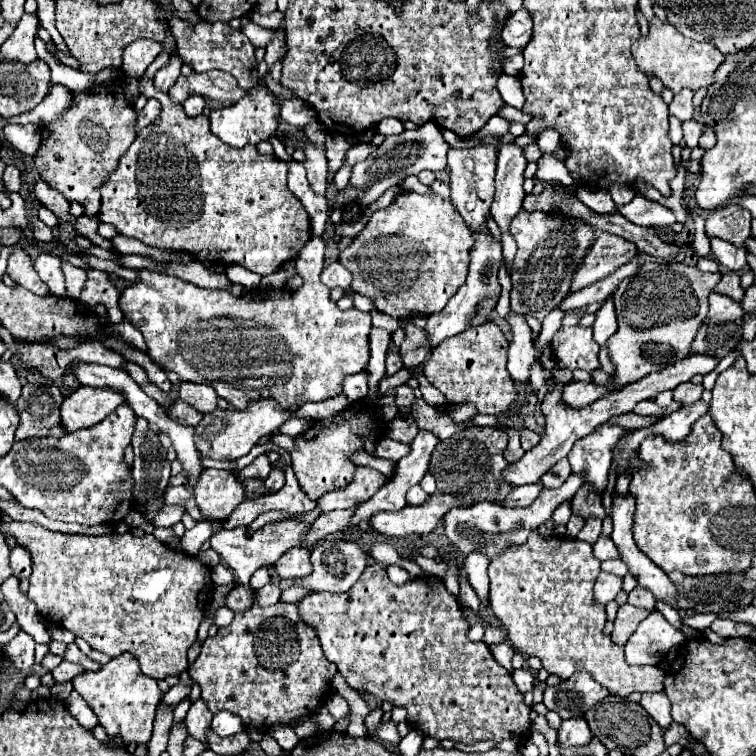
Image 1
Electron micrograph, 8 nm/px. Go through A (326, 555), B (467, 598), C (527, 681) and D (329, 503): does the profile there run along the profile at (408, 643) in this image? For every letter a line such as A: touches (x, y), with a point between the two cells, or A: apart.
A: touches (344, 591)
B: touches (458, 600)
C: touches (515, 686)
D: apart

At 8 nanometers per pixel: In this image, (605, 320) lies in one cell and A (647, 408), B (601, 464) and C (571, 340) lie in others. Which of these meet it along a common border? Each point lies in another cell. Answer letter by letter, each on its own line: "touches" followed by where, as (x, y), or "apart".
A: apart
B: apart
C: touches (593, 337)

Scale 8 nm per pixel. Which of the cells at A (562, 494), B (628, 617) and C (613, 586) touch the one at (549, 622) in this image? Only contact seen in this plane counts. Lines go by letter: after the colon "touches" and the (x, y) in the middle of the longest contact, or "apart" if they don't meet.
A: touches (515, 543)
B: touches (615, 642)
C: touches (594, 593)

